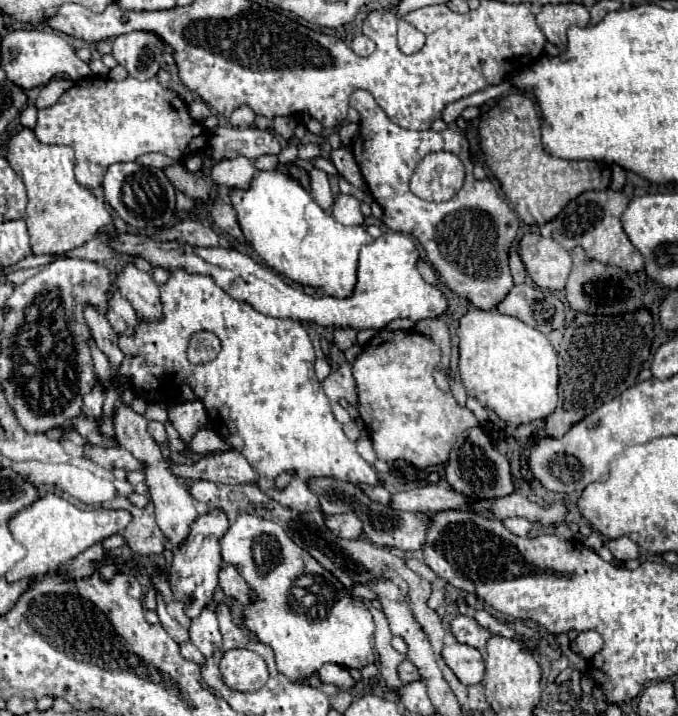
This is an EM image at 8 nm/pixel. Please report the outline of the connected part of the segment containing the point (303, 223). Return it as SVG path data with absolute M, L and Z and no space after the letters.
M260 171L246 191L232 189L230 199L244 237L270 269L300 285L324 289L326 295L338 299L352 295L360 247L374 241L362 225L346 227L336 223L298 181L280 171Z

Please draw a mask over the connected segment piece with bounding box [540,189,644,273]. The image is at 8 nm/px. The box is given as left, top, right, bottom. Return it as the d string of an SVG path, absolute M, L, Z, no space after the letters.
M612 189L586 191L578 195L574 201L570 201L554 221L548 221L546 225L542 225L540 233L544 237L552 237L566 249L574 249L576 245L584 247L586 257L590 257L592 261L602 261L604 265L626 269L626 273L636 273L644 267L644 257L630 243L630 239L622 229L620 215L626 207L628 207L628 197L622 191L612 191Z

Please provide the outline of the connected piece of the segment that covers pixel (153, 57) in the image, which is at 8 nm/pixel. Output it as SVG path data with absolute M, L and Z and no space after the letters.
M134 31L128 35L120 35L112 43L114 59L128 69L128 73L140 81L146 81L156 75L162 63L164 43L144 31Z

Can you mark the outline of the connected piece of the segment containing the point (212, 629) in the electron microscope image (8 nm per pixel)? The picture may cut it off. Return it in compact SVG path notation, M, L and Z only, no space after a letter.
M204 609L198 619L190 625L190 641L196 645L204 657L212 657L214 651L222 647L222 635L218 629L218 619L212 609Z

